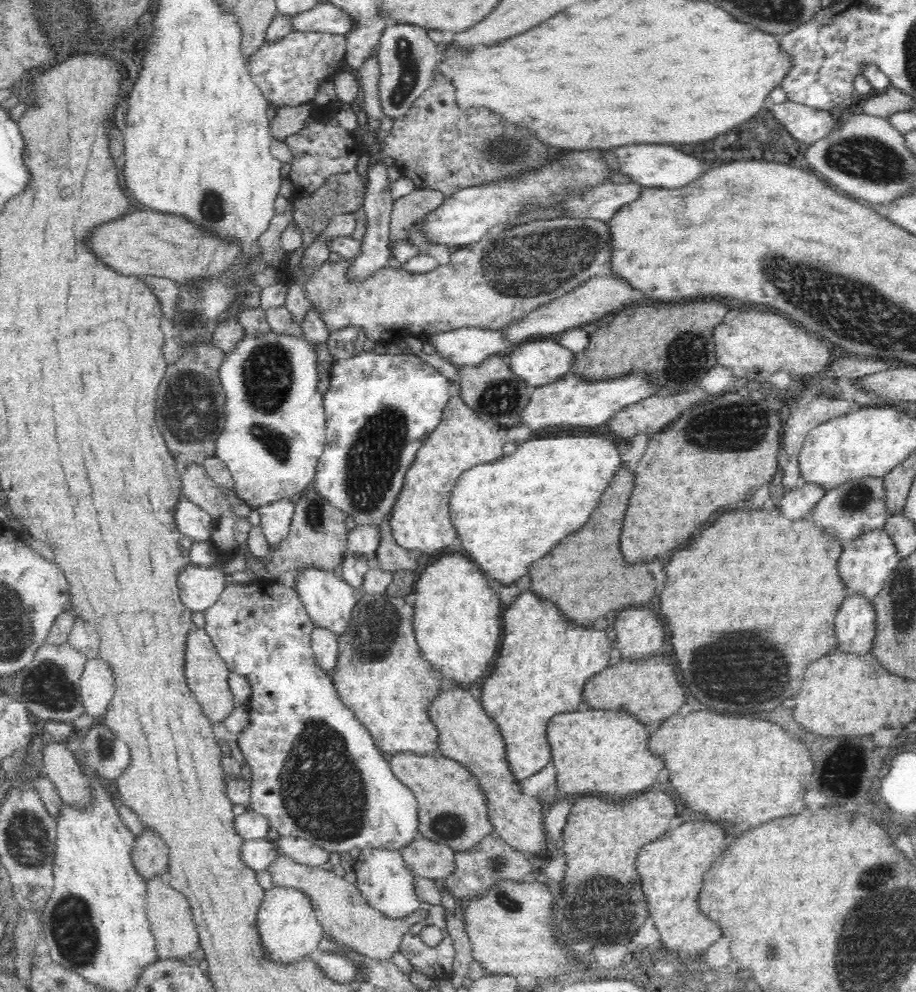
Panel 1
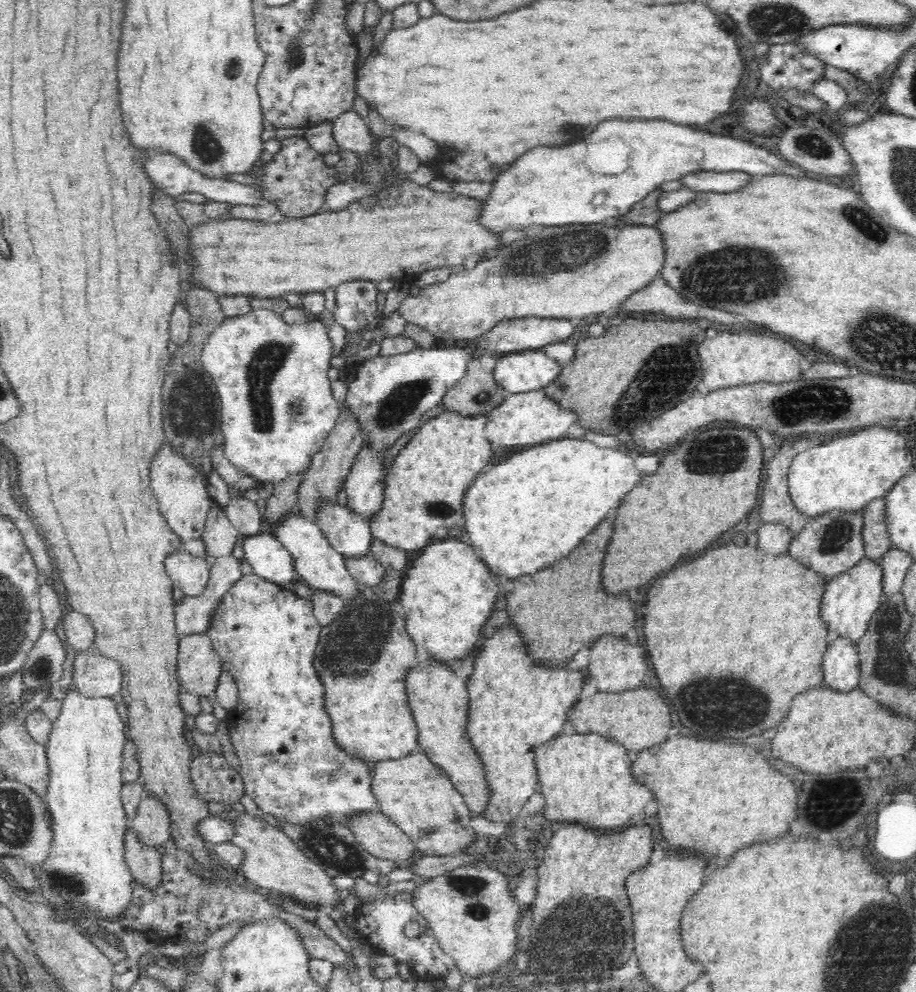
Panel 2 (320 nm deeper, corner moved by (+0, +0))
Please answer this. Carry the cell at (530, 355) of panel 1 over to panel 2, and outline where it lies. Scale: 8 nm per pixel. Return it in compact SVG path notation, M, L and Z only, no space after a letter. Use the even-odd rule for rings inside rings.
M525 350L503 355L493 370L494 378L508 392L518 394L542 390L563 366L542 350Z

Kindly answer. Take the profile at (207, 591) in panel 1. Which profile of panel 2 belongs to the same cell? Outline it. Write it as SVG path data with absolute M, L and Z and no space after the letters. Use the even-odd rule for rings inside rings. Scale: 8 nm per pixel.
M181 549L168 555L165 565L173 585L180 588L184 596L202 594L209 581L210 562L206 558L196 558Z

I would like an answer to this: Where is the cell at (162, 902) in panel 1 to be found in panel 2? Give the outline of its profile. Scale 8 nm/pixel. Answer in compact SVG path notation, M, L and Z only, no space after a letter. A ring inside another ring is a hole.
M132 824L129 827L129 832L126 833L125 849L126 862L129 864L129 869L135 880L147 890L152 890L152 892L156 890L156 886L160 888L160 882L162 882L162 854L158 853L155 847L142 844L132 831Z

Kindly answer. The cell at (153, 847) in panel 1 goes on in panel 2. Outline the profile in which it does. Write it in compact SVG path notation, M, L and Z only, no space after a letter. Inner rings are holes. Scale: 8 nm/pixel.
M144 792L138 812L131 820L136 838L151 847L163 846L171 839L170 815L155 796Z

